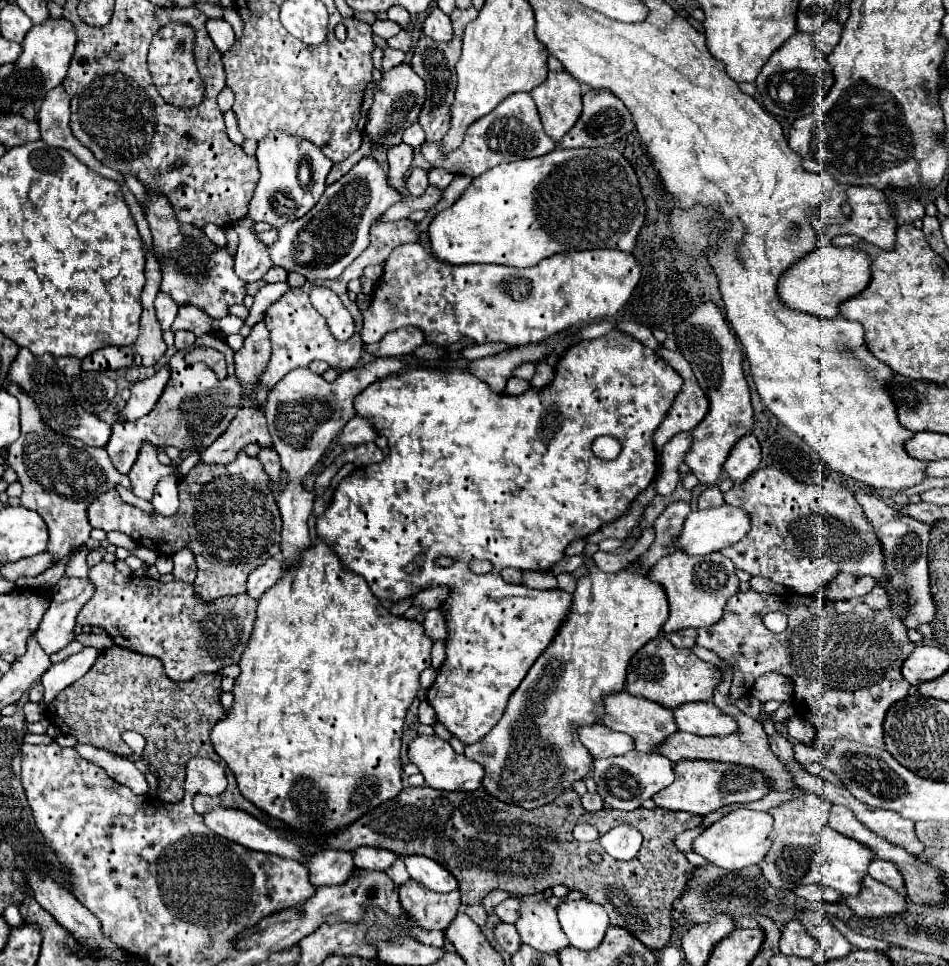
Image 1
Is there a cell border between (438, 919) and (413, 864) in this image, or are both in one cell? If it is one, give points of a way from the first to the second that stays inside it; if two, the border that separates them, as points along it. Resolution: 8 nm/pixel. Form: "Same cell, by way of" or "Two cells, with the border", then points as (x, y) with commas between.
Two cells, with the border (411, 878), (418, 881), (418, 883), (422, 883), (428, 889), (432, 889), (432, 891), (449, 893), (450, 891), (458, 890)

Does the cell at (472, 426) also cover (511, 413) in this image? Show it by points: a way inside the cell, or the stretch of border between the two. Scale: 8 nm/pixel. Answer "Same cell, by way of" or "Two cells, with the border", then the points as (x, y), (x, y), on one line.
Same cell, by way of (491, 418)

